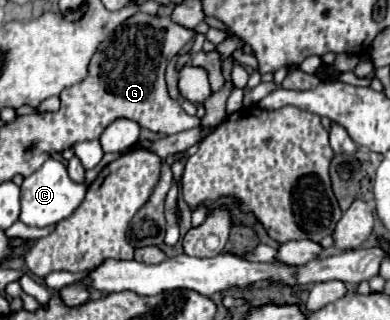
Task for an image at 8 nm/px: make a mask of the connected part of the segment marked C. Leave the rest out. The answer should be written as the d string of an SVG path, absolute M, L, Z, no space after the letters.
M47 159L33 175L25 177L21 185L21 221L29 227L49 227L67 219L83 201L87 191L85 183L71 181L67 167L57 159Z

